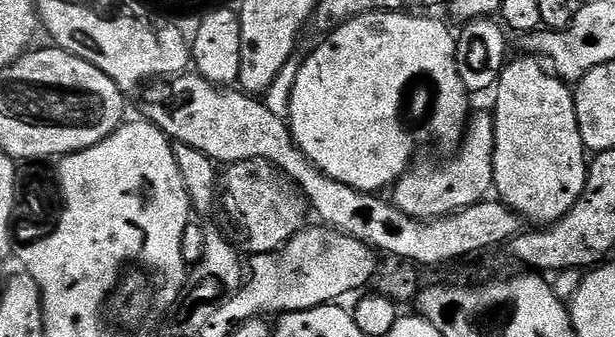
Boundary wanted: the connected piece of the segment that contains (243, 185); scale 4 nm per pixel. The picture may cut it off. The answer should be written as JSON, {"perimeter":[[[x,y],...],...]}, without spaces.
{"perimeter":[[[249,160],[228,163],[224,170],[219,178],[219,202],[225,205],[230,220],[241,226],[252,255],[273,253],[304,229],[308,201],[276,166]]]}

